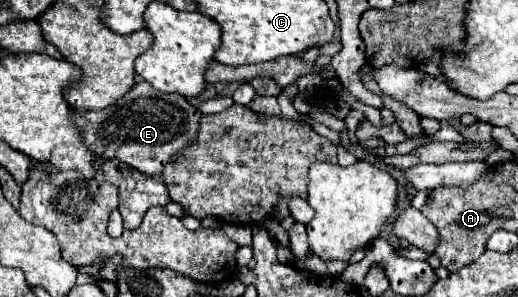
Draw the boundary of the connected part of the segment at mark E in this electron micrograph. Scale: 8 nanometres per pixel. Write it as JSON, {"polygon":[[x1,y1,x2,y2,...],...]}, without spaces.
{"polygon":[[138,82,126,98,106,110,78,110,74,114,86,146,102,158,118,158,142,174,162,174,172,156,192,146,198,136,202,112,180,94,164,94,148,82]]}

